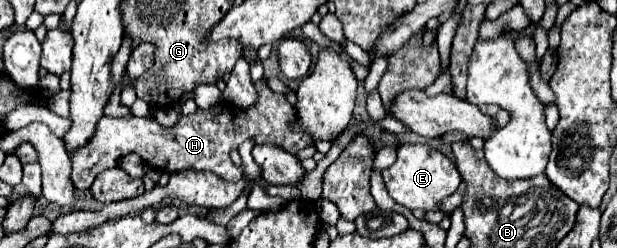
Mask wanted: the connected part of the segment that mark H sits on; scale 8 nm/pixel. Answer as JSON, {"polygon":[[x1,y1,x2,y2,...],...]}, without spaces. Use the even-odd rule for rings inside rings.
{"polygon":[[259,80,255,84,255,90,259,92,259,100,249,110,241,110,231,106,229,102,219,102,217,106,209,110,197,110,195,114,181,116,179,122,171,128,159,126,153,118,109,118,105,116,97,124,97,132,93,136,93,142,89,142,85,148,79,148,77,154,71,156,73,172,71,180,75,190,89,190,95,176,107,168,115,168,117,160,125,156,127,152,139,154,149,166,165,170,165,172,179,172,179,170,203,170,213,172,221,180,237,182,241,180,239,168,231,162,229,152,237,148,243,140,255,138,257,144,275,144,285,148,287,152,295,154,301,148,309,146,311,140,305,134,293,132,289,128,289,122,293,120,293,106,285,100,283,94,275,94,267,88,265,80]]}

